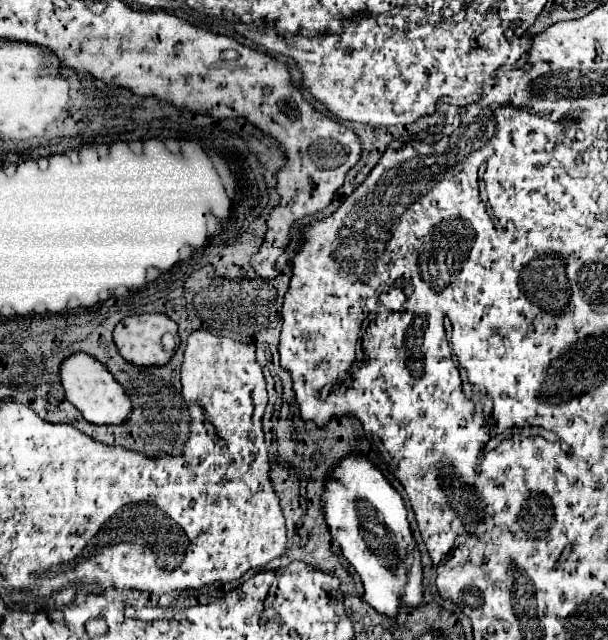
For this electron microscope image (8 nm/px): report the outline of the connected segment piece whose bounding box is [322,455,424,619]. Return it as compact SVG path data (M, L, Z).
M350 455L342 459L342 463L332 471L332 479L326 481L326 489L322 495L324 503L324 515L326 523L330 527L332 539L340 545L342 555L352 563L352 567L358 571L362 583L364 583L364 601L374 607L380 615L396 619L400 613L400 601L406 593L408 583L418 581L418 607L424 603L424 587L422 587L422 561L420 561L420 549L412 537L408 519L406 519L406 507L402 497L396 489L384 479L384 475L362 455Z

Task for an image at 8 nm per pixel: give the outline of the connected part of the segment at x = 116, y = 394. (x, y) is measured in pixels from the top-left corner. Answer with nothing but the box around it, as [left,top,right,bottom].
[60,353,132,425]

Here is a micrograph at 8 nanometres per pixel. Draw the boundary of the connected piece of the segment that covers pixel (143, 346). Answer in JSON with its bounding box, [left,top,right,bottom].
[114,313,178,367]

